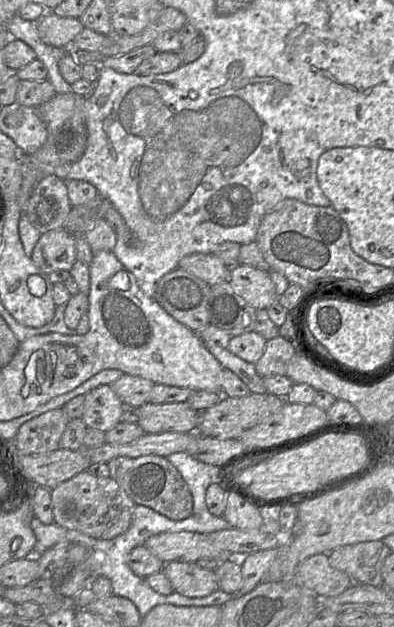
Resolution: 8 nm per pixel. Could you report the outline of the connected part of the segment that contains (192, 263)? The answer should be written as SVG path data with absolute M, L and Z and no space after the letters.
M192 253L183 257L177 268L197 276L204 280L210 286L228 281L230 275L230 267L226 266L213 253Z

